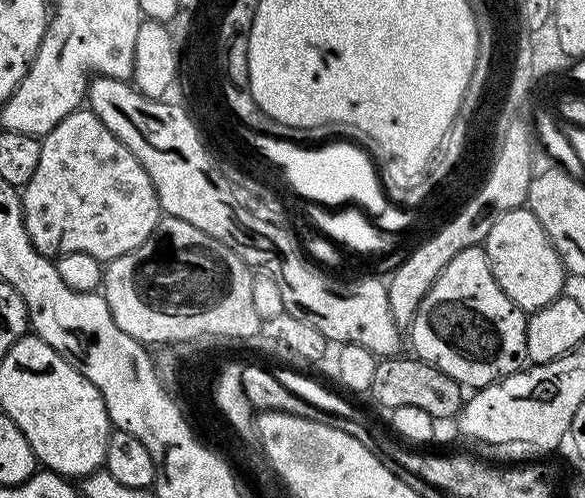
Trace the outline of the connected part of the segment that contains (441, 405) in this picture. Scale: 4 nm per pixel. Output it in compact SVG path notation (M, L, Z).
M383 357L378 360L373 372L373 381L369 390L370 397L376 399L386 409L399 406L413 406L429 413L435 421L454 420L465 402L465 388L453 377L441 373L432 363L418 357Z

